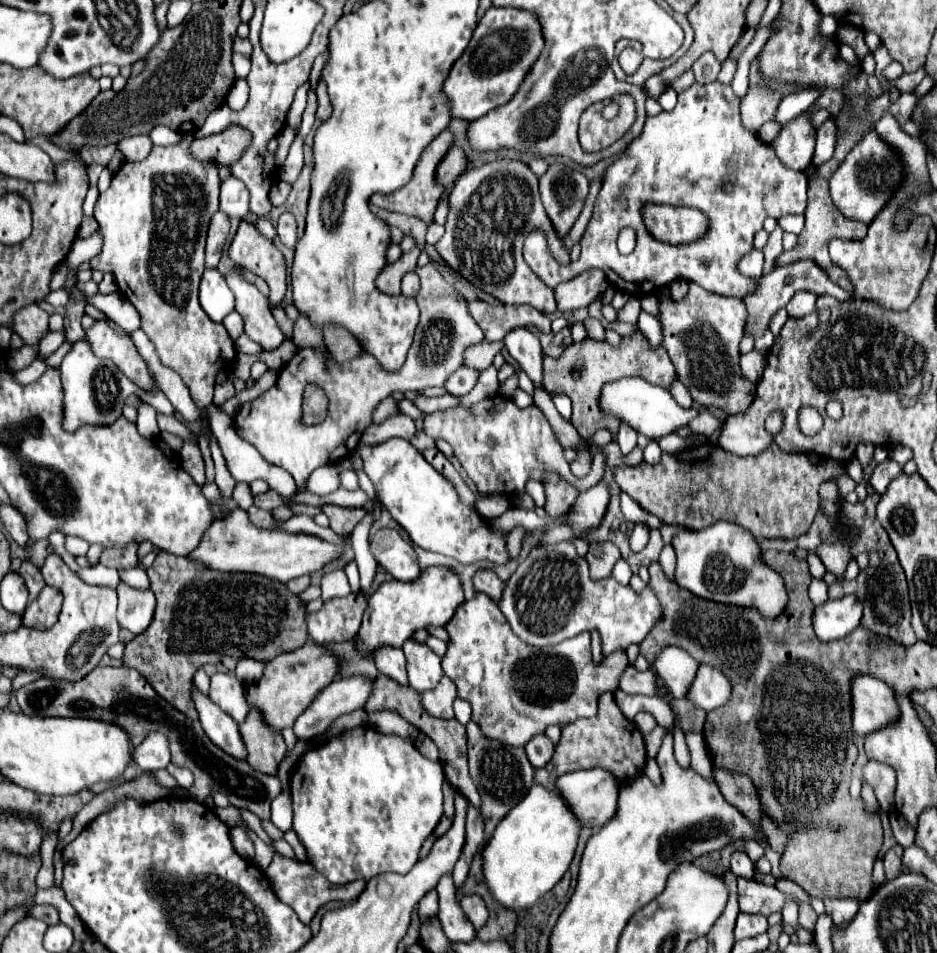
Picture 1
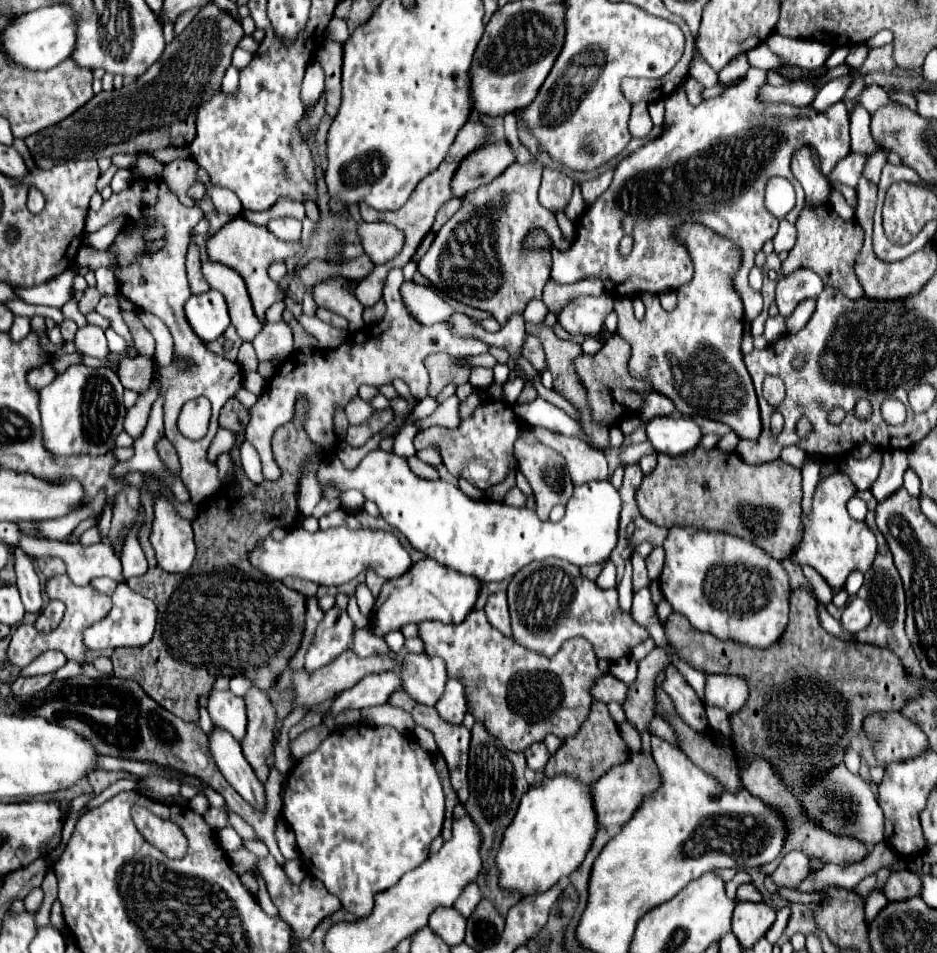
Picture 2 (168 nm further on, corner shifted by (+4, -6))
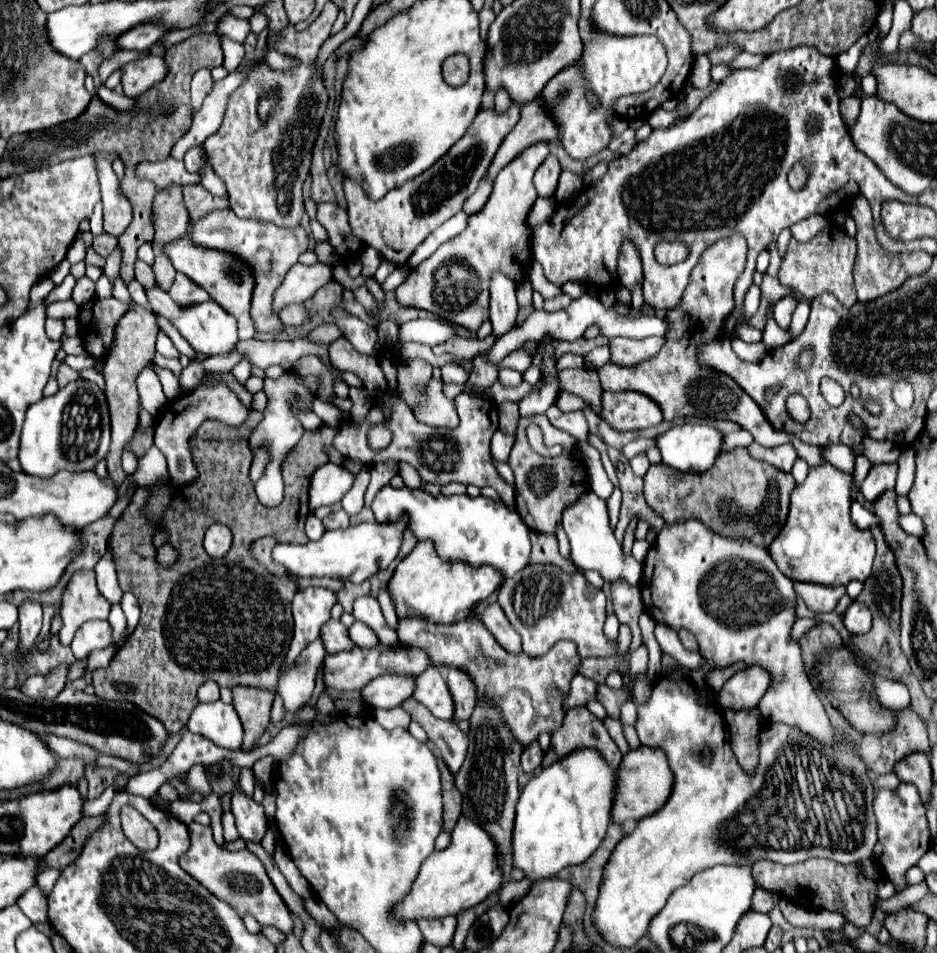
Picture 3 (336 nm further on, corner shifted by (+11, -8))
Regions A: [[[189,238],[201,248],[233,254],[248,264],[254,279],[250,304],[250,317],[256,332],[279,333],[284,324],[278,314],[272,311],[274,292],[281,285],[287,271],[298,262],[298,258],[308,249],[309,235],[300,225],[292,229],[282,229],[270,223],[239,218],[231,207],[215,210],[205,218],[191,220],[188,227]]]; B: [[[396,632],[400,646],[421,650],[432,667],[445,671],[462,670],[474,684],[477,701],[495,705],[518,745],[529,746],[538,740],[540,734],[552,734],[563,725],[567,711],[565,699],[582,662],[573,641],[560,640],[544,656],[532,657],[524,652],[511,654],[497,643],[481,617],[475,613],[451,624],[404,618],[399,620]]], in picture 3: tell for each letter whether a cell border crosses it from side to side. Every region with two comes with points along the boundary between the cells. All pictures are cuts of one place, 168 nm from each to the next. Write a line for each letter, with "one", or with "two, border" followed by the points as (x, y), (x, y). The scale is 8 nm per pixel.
A: one
B: one

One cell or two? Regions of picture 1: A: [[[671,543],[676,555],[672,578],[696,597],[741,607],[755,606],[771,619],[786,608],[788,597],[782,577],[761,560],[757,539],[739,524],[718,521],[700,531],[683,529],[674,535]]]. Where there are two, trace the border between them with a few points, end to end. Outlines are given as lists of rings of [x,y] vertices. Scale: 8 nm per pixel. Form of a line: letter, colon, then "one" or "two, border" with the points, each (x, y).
A: one

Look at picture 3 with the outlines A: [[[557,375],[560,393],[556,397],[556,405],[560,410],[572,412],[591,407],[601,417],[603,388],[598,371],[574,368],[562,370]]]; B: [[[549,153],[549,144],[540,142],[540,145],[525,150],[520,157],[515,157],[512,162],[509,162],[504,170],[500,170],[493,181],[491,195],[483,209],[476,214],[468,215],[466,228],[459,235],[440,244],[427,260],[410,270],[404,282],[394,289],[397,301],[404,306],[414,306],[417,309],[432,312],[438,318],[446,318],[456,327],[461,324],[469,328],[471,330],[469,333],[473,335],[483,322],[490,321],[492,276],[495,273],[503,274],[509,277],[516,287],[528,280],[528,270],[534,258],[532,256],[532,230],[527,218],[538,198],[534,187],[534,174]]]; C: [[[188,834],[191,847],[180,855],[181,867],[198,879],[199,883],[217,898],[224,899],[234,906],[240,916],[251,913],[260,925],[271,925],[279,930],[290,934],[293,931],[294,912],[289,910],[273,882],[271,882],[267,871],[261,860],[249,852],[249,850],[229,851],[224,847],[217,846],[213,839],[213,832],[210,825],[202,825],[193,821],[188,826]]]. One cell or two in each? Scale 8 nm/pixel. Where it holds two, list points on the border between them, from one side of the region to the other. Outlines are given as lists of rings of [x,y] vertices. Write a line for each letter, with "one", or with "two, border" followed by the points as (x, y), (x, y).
A: two, border (560, 392), (569, 391), (574, 393), (588, 406)
B: one
C: one

